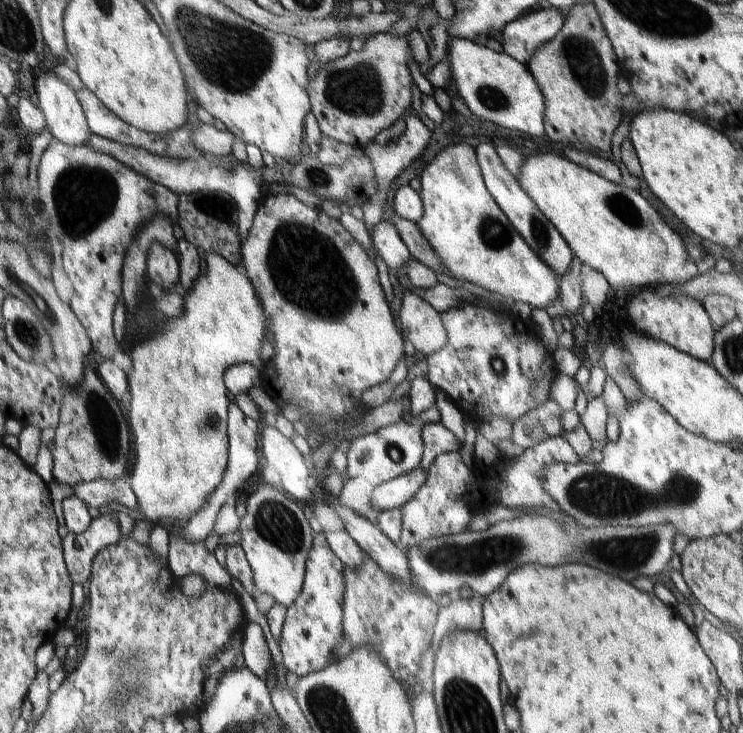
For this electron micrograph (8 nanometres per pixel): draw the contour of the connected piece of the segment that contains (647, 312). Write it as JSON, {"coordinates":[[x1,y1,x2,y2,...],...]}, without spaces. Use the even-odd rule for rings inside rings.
{"coordinates":[[675,288,670,296,664,298,658,298,656,294,644,290,636,297,628,297,627,302,630,320,640,333,666,342,693,358,711,364,715,350,716,328,700,301,682,295]]}

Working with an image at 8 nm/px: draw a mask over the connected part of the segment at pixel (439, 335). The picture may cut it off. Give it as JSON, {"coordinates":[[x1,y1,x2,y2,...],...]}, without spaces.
{"coordinates":[[410,290,405,291,401,304,399,317,403,338,410,340,415,350,423,352,425,356,437,350,442,350,446,346,447,332,442,324,440,313,436,312,436,309,432,308,428,302,424,302,420,296,412,294]]}

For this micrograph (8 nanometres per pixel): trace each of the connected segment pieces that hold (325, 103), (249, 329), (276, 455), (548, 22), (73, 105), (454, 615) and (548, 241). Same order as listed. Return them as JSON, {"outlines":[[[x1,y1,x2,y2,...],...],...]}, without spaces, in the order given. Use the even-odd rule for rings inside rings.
{"outlines":[[[373,34,360,50,350,51,336,62,320,65,306,91,311,104,310,112,314,114,323,136,362,149,374,142,382,130,390,128,411,107,413,79,408,64,412,50,408,38,409,34]],[[206,254,207,256,207,276,200,274,196,278,196,282,192,284,192,288,188,290,188,294,184,297,184,312,180,318,168,318,166,326,164,326,164,332,160,336,152,336,142,344,134,346,134,350,131,351,125,358,131,362,132,360,132,372,126,374,132,394,132,400,130,402,130,412,127,415,128,421,134,433,134,448,136,449,136,464,132,467,132,474,128,476,130,486,134,491,136,497,136,506,138,510,134,513,138,517,146,518,153,524,165,525,169,524,168,520,172,520,172,523,177,523,178,520,190,520,208,500,208,496,220,486,222,478,224,478,224,472,226,472,226,464,228,464,228,433,227,433,227,418,228,418,228,405,232,402,229,390,224,384,224,372,229,366,235,364,250,363,253,364,259,372,264,370,266,362,260,358,260,348,262,348,262,342,266,338,266,328,268,328,268,318,264,314,264,308,260,304,260,299,254,290,254,286,250,282,250,279,246,274,240,274,236,267,228,262,225,258,222,258,219,254]],[[266,425,262,430,261,441,266,460,276,466,282,478,282,491,298,502,310,502,314,494,308,488,308,466,291,439,284,436,275,426]],[[539,5,504,26,500,34,504,53,526,65,536,48,550,42,560,32,563,22,558,8]],[[49,69,38,76,35,90,40,102,39,109,44,113,48,130,53,138,66,146,84,146,90,142,92,132,88,128,82,105,78,102,73,88,70,88,66,82,62,82,62,78,58,78,52,69]],[[478,594,472,598,463,600,455,597,447,608,440,606,433,631,432,648,437,651,442,638,451,629,463,629,472,631,483,631,483,606,482,599]],[[490,142,480,143,475,148,484,184,492,200,498,204,500,210,506,214,510,223,523,236,526,243,532,248,538,257,546,262,559,278,568,272,574,254,570,246,566,244,559,231,552,225,552,222,540,211,534,200,526,194,519,184,517,177,514,177,506,166,502,164,500,156,496,153,496,147]]]}

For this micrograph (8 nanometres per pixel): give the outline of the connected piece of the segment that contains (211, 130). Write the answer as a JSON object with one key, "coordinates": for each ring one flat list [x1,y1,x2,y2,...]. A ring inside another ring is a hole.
{"coordinates":[[200,123,200,128,194,130,192,134,194,138,194,148,198,148,198,154,206,152,206,154,214,154,220,158,232,153,233,134,231,132,222,132,217,130,214,125]]}

